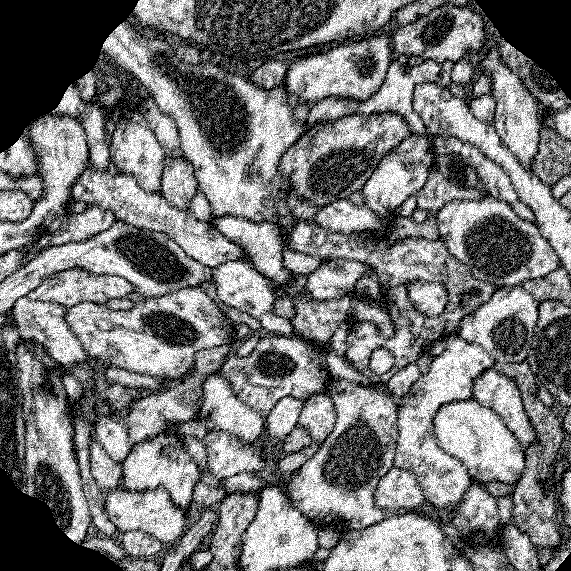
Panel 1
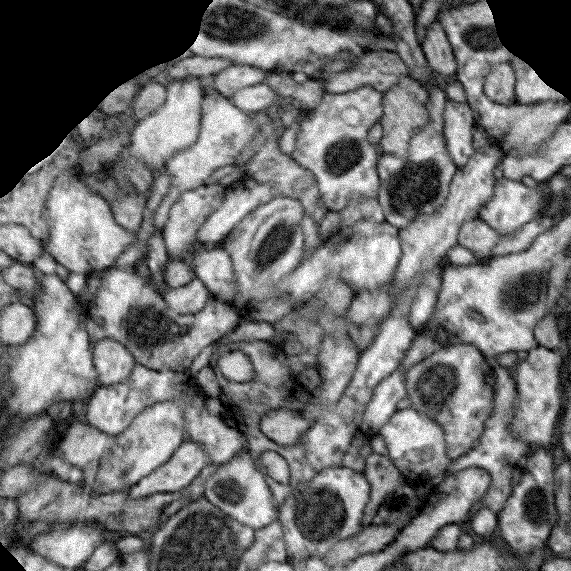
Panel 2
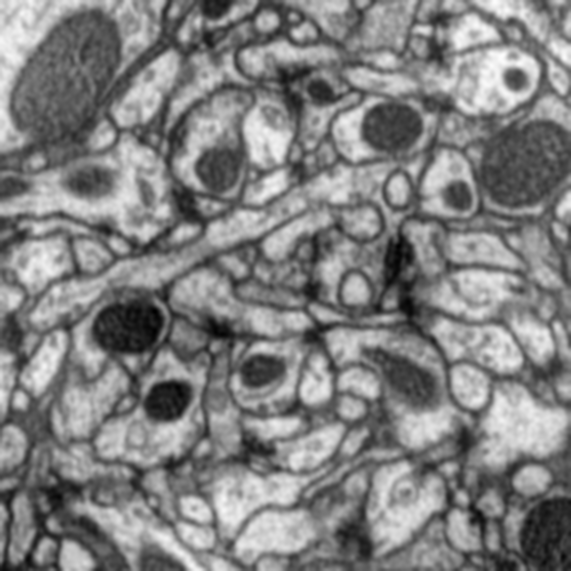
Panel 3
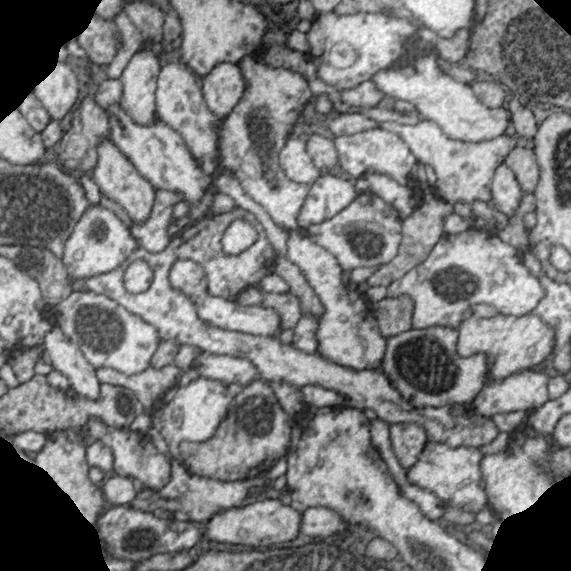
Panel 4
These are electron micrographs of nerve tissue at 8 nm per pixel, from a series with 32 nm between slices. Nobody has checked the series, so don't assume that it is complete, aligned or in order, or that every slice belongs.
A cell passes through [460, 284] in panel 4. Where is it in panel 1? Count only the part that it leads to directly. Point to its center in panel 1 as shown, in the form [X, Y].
[151, 341]

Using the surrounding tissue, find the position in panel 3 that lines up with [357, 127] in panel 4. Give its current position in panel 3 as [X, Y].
[343, 450]

